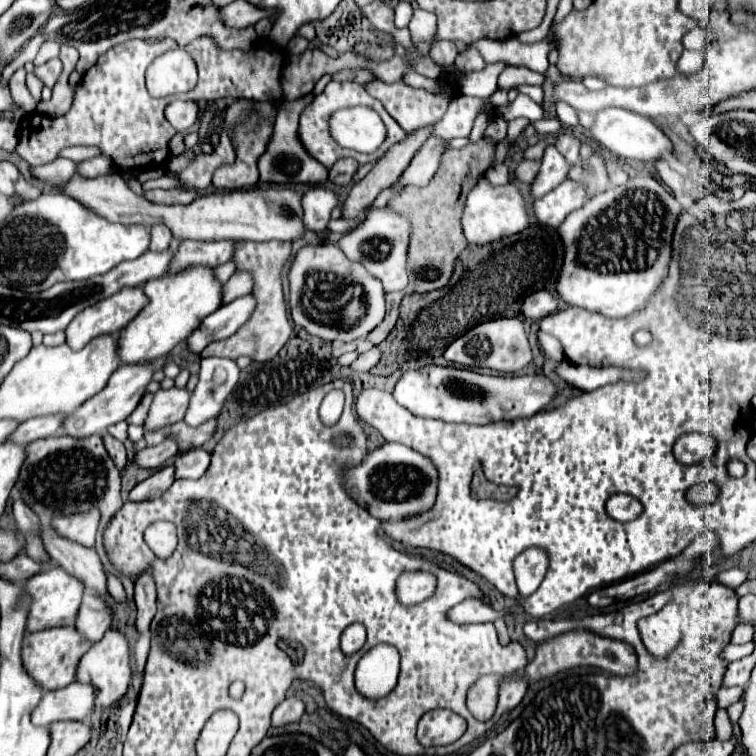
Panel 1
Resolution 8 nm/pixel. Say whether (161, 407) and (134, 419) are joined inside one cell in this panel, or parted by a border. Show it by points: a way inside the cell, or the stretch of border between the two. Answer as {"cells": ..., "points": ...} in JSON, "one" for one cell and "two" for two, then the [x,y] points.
{"cells":"two","points":[[143,426],[146,422],[146,419],[148,418],[148,413],[154,395]]}

